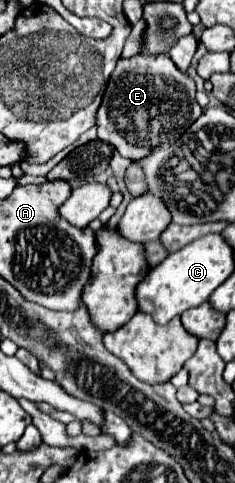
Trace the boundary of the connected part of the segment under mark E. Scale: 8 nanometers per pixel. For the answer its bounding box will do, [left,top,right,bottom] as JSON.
[95,54,201,160]

